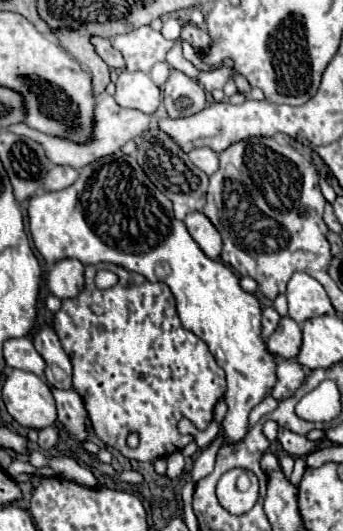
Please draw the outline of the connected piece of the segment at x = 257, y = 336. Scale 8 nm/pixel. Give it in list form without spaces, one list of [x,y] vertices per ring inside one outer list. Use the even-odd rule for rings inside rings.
[[[117,151],[109,157],[93,161],[91,165],[85,165],[81,169],[79,179],[71,187],[33,195],[29,199],[27,215],[29,215],[29,231],[31,231],[33,245],[49,265],[67,257],[79,259],[83,265],[115,263],[129,271],[145,275],[149,281],[157,279],[155,267],[159,263],[167,263],[171,267],[171,273],[165,277],[165,283],[171,287],[175,295],[177,313],[183,327],[207,343],[209,351],[227,373],[225,403],[229,409],[223,419],[223,431],[227,437],[225,443],[235,443],[243,439],[247,433],[247,417],[251,409],[271,393],[277,381],[275,355],[269,353],[265,339],[261,337],[261,305],[251,293],[245,293],[239,287],[237,275],[227,265],[209,259],[199,249],[199,245],[193,241],[183,221],[173,219],[171,201],[167,201],[167,197],[163,197],[163,193],[159,193],[159,189],[151,185],[149,177],[143,173],[137,159]]]

